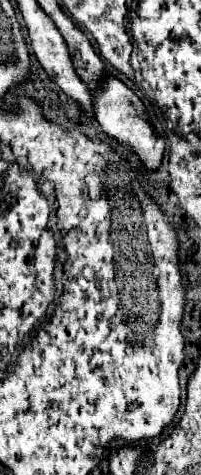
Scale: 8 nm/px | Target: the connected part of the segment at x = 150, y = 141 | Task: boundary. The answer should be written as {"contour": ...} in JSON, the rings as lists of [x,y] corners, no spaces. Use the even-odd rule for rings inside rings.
{"contour":[[[107,75],[101,83],[103,89],[93,91],[93,101],[95,101],[95,119],[99,121],[103,133],[115,141],[119,141],[123,147],[129,147],[139,161],[143,163],[143,167],[147,171],[157,171],[163,159],[163,149],[165,149],[165,141],[161,137],[157,137],[155,129],[149,123],[149,117],[145,113],[145,105],[141,103],[141,99],[125,85],[121,83],[117,77]]]}

